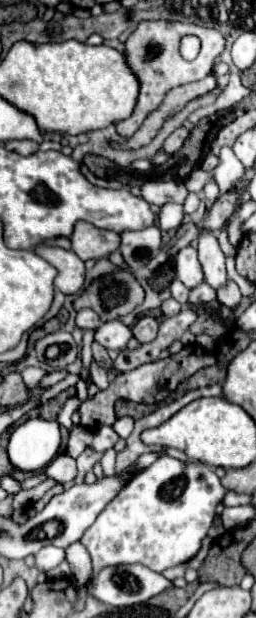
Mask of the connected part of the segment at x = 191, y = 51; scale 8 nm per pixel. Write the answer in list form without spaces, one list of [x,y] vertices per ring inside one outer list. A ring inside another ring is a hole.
[[[189,34],[189,36],[183,36],[183,38],[181,38],[181,42],[179,42],[179,52],[181,52],[181,56],[183,56],[185,60],[197,58],[199,50],[201,50],[201,40],[199,40],[197,36]]]

